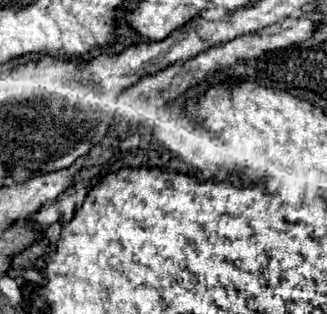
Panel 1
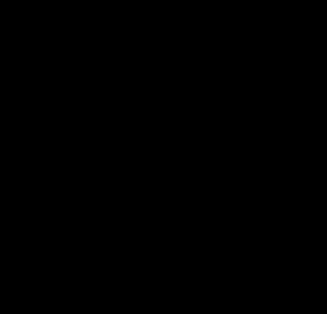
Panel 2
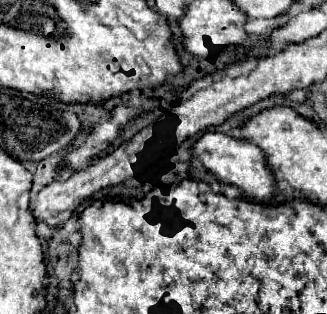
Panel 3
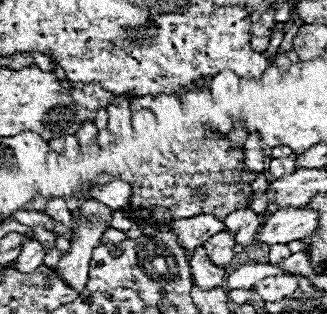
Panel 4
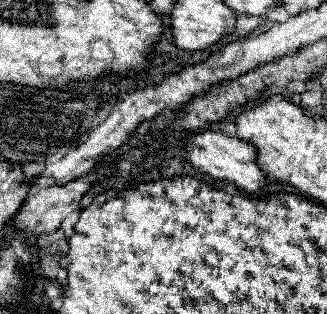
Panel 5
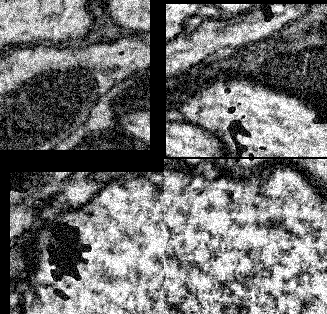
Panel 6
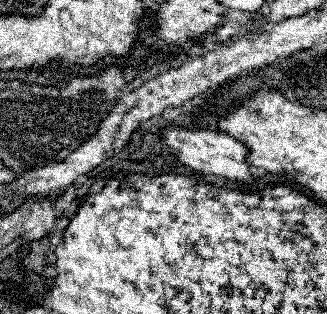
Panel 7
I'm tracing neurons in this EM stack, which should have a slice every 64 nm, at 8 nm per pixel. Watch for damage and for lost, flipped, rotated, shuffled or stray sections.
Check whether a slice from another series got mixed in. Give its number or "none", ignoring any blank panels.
4

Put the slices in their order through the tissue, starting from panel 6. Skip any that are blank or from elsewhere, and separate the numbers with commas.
6, 1, 7, 5, 3

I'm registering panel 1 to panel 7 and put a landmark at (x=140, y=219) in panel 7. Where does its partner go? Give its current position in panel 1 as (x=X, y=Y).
(x=147, y=220)

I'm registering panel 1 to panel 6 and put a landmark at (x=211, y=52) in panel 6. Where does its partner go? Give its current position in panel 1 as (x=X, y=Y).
(x=202, y=47)

